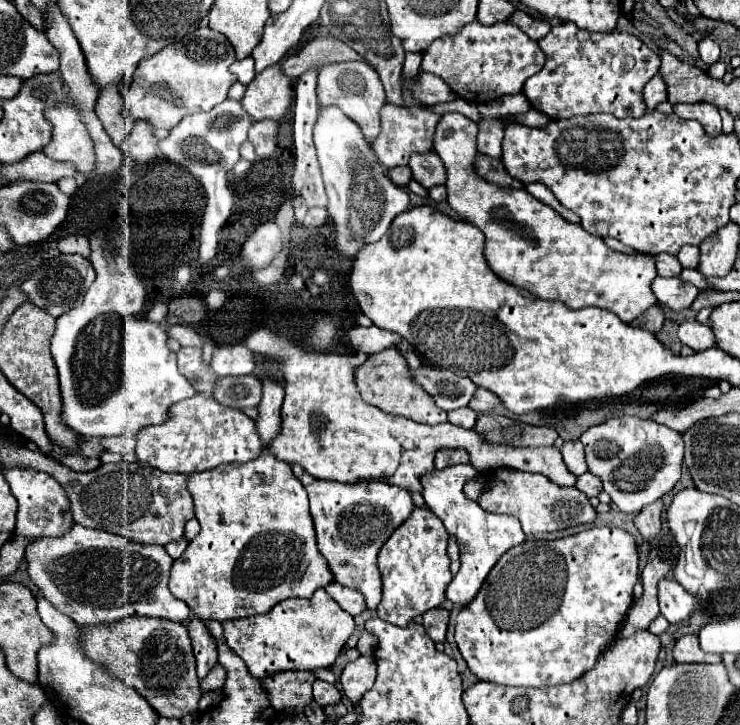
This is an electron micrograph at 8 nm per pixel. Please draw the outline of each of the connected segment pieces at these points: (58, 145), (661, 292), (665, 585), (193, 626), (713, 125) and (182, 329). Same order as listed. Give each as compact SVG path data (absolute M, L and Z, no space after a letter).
M71 101L63 107L47 109L45 113L51 113L53 123L53 137L49 145L43 147L43 153L55 161L71 161L75 163L77 171L85 177L89 177L93 165L95 165L95 151L93 141L85 129L85 125L79 119L77 109Z
M655 277L653 293L659 305L681 311L691 307L701 291L695 285L681 281L681 277Z
M661 579L659 581L659 607L661 607L661 615L669 621L669 623L679 623L685 621L695 609L697 609L697 599L687 593L677 581L673 579Z
M191 617L191 623L187 629L191 635L195 659L197 659L197 677L205 679L205 675L211 671L211 667L217 665L217 643L205 629L203 621L197 617Z
M681 103L681 105L675 105L675 115L683 119L699 121L709 135L721 133L721 117L717 107L711 103Z
M169 325L167 327L167 337L173 337L179 341L179 345L193 345L193 347L201 347L203 345L203 337L199 337L191 327L185 325Z

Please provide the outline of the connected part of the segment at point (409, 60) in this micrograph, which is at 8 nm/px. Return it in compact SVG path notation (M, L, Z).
M407 53L405 63L403 63L403 73L405 77L415 77L417 71L421 69L421 53Z

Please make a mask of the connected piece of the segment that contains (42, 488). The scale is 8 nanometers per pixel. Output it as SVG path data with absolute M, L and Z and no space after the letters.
M3 469L5 479L19 503L19 511L17 511L17 527L15 533L19 533L21 537L61 537L63 533L67 533L73 525L73 515L71 515L71 505L69 505L69 497L65 493L65 489L47 473L35 471L35 469Z

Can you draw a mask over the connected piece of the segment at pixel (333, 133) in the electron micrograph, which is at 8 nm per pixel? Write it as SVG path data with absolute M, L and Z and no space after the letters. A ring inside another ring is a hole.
M337 107L319 109L315 147L329 195L327 211L335 225L335 249L353 261L363 245L375 243L387 233L391 221L407 209L409 195L405 189L391 183L391 179L383 173L375 153L367 149L357 123L345 117Z

